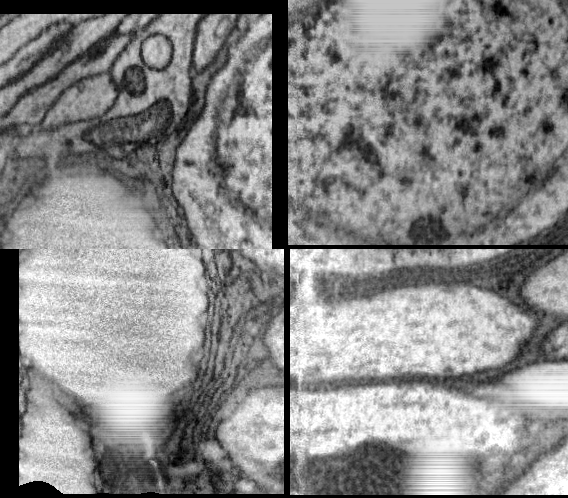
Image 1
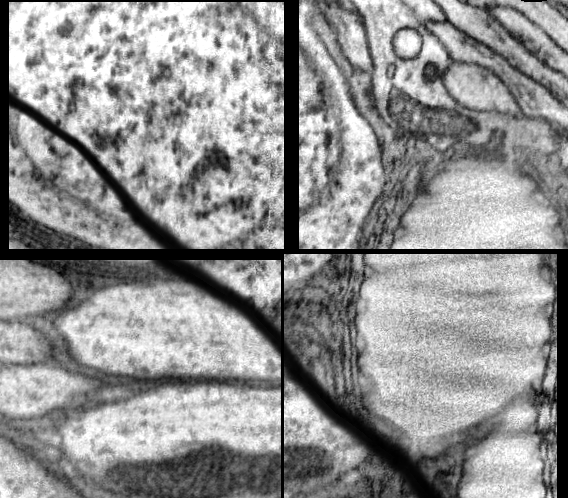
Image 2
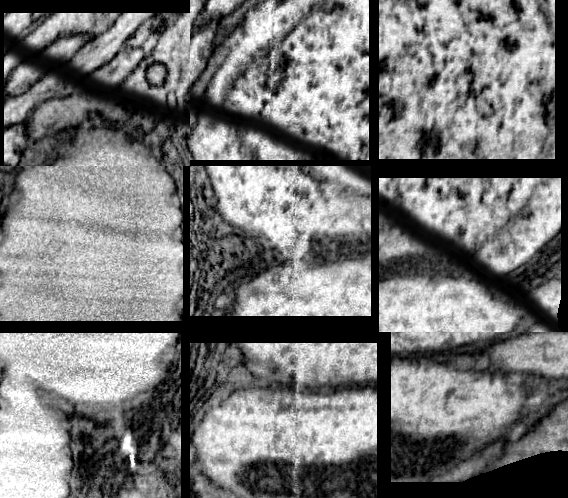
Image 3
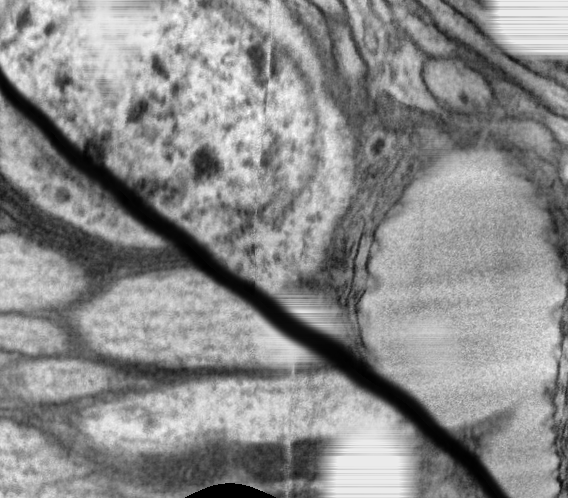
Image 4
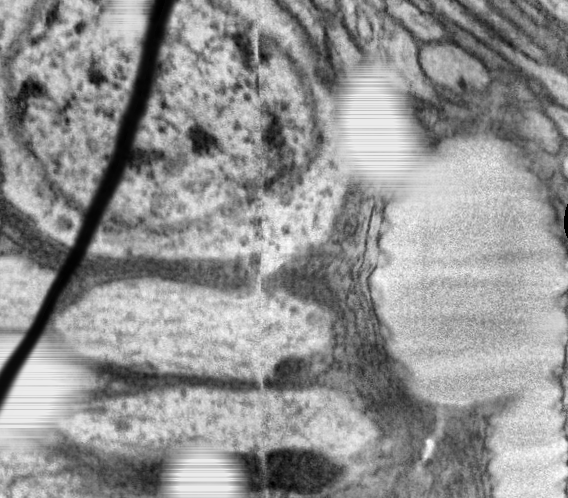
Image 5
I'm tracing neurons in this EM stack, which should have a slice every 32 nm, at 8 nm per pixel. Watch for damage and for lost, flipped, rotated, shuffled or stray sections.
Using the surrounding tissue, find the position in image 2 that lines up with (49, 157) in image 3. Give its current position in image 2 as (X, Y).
(540, 175)

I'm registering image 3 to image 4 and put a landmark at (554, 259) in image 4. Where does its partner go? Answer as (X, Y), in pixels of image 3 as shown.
(7, 223)

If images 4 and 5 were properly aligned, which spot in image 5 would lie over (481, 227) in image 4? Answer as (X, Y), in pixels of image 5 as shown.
(483, 215)

